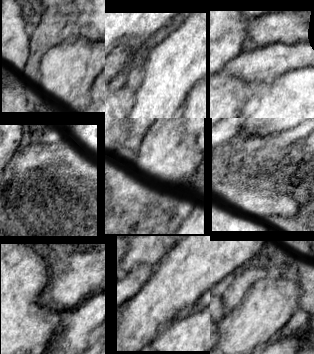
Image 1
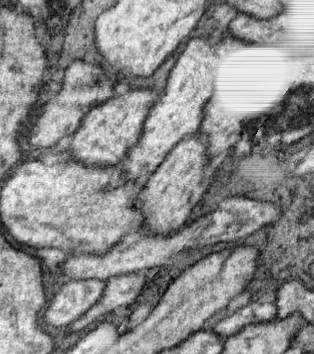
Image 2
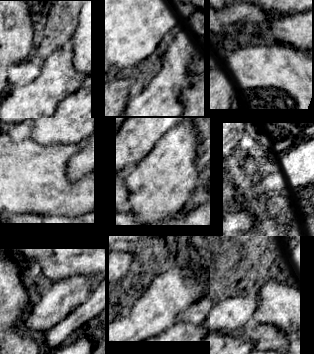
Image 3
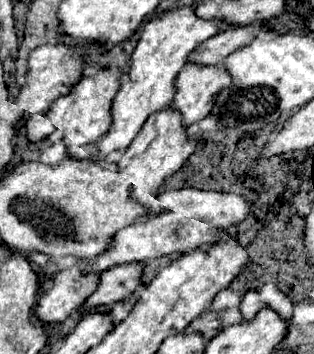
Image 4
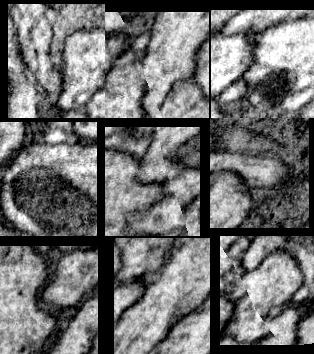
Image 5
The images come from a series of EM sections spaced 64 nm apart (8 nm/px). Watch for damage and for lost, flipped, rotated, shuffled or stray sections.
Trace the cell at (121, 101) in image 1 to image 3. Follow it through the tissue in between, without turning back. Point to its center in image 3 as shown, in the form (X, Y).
(70, 120)

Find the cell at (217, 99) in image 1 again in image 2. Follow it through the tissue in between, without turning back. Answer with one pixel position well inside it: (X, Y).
(223, 122)

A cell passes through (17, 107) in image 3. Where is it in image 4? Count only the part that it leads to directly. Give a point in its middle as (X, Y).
(54, 69)

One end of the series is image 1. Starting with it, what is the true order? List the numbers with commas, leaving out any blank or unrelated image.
1, 5, 4, 2, 3

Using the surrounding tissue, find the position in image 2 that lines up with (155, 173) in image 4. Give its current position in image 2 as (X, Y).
(192, 188)

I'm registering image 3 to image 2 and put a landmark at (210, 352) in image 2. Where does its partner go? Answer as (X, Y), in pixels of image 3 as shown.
(200, 336)

